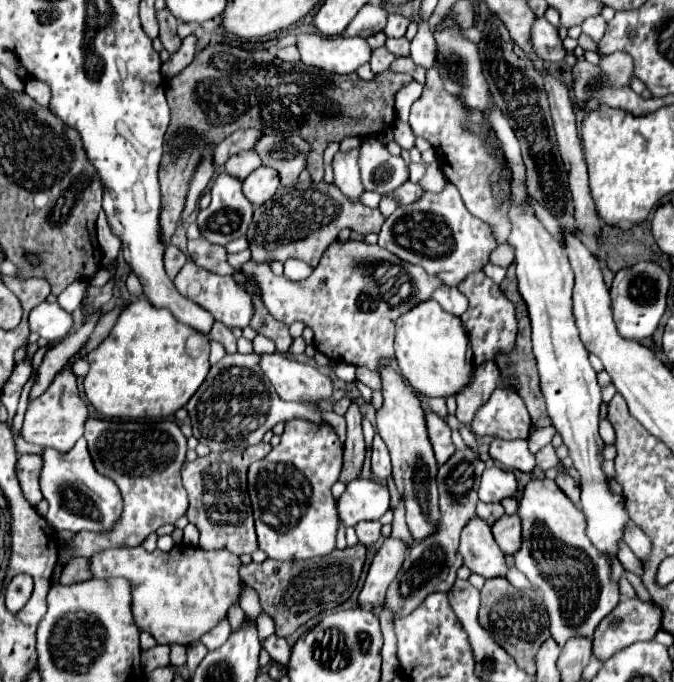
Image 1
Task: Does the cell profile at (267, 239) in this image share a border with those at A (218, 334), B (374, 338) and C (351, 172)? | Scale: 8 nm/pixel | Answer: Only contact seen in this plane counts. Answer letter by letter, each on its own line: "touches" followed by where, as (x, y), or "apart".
A: apart
B: touches (323, 253)
C: touches (344, 194)

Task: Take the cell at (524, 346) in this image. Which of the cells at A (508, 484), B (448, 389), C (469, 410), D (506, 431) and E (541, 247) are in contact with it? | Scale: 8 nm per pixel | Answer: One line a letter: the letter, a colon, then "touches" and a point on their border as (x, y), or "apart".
A: apart
B: apart
C: touches (497, 367)
D: touches (526, 409)
E: touches (531, 343)

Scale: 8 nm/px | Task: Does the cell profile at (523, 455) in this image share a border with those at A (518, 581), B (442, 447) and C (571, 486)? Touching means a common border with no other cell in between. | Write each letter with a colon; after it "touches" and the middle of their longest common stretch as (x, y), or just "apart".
A: apart
B: apart
C: apart

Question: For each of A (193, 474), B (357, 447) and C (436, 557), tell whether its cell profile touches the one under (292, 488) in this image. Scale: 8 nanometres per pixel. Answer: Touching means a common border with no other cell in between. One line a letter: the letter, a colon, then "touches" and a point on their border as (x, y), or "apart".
A: touches (250, 502)
B: touches (342, 463)
C: apart

